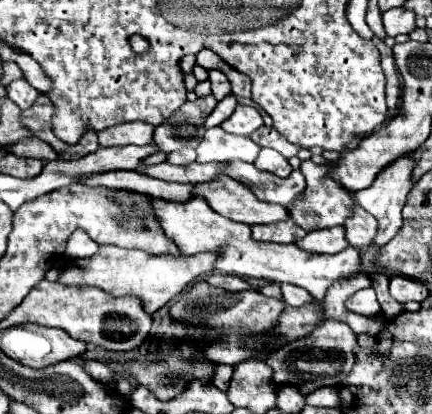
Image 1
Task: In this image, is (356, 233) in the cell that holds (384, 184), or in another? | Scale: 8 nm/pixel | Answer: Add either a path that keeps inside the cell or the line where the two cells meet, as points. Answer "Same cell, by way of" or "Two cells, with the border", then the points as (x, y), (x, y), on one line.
Two cells, with the border (358, 206), (361, 206), (363, 209), (365, 209), (365, 211), (368, 211), (378, 221), (377, 236), (376, 239), (373, 239), (372, 245)

